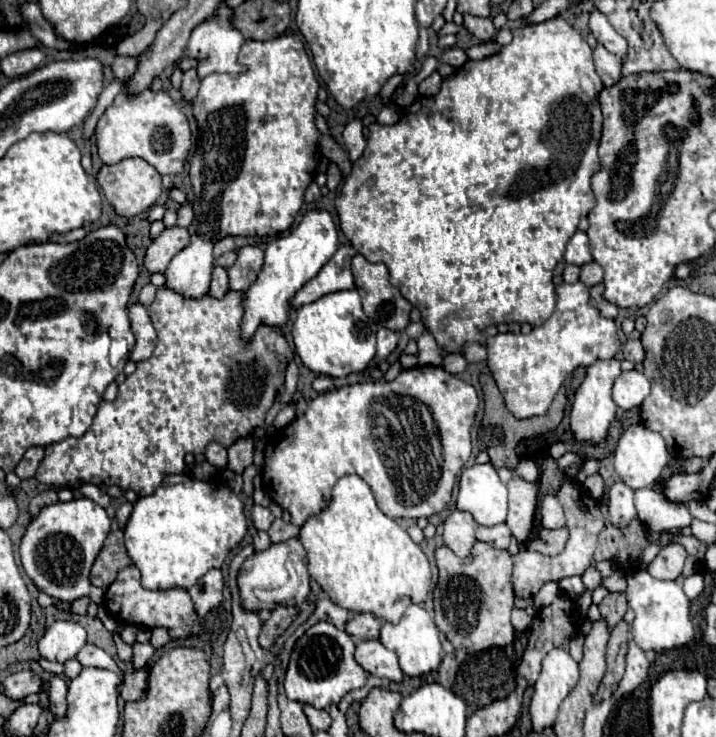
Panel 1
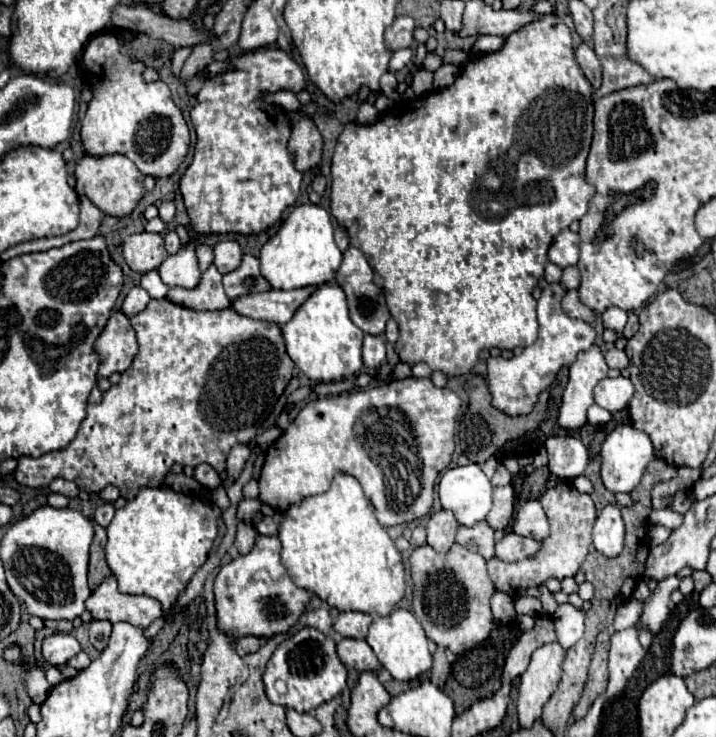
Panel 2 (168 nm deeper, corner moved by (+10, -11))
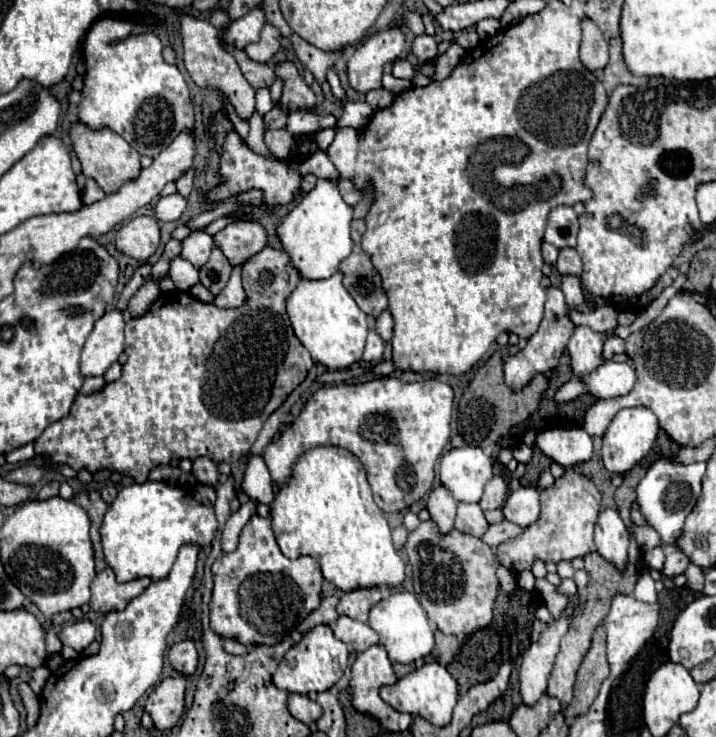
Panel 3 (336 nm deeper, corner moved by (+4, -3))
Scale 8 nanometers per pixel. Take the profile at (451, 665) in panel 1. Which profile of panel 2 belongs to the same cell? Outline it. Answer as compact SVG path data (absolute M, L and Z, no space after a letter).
M437 647L437 651L433 653L433 667L431 667L431 681L437 685L437 687L443 687L447 677L449 677L449 671L451 671L451 663L447 661L445 657L445 649L443 647Z

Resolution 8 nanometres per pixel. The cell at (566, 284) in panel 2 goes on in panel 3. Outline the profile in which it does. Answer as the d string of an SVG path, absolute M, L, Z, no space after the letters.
M561 249L555 267L557 267L557 271L561 275L575 275L575 277L579 277L583 273L583 261L577 255L575 249Z

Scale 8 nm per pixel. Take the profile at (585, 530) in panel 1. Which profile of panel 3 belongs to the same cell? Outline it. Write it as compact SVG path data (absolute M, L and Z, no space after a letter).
M565 471L563 477L555 479L553 487L541 491L541 517L527 531L511 541L505 541L497 547L495 555L497 561L507 567L515 569L515 573L523 573L533 567L539 559L543 563L559 563L559 561L573 561L577 557L585 557L593 549L593 527L601 509L601 493L597 485L581 473Z

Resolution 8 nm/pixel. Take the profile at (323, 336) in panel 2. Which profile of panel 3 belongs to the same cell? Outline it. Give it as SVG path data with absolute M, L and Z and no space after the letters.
M339 271L333 277L321 281L301 279L287 299L287 315L297 339L311 353L313 361L325 365L329 371L339 371L361 361L369 329L367 315L357 307L341 281L343 273Z

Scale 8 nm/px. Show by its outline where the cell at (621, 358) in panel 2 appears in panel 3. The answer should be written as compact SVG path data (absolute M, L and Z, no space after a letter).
M611 335L605 339L605 347L603 347L603 357L611 359L617 353L625 353L625 341L617 335Z

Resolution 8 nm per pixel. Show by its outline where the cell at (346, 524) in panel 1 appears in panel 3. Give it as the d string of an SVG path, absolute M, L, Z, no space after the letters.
M317 447L299 457L293 467L293 477L283 485L271 507L275 539L289 559L311 555L317 559L323 577L341 591L355 587L399 587L405 581L405 563L399 557L385 513L377 507L361 461L341 447Z

